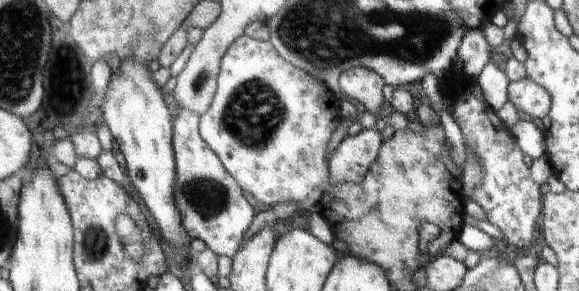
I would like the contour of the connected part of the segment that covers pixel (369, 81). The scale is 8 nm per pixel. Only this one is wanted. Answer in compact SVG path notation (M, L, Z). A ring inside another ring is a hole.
M350 67L339 76L340 92L344 98L354 103L361 102L366 110L376 118L382 110L385 98L382 98L384 88L383 77L376 71L366 67Z

